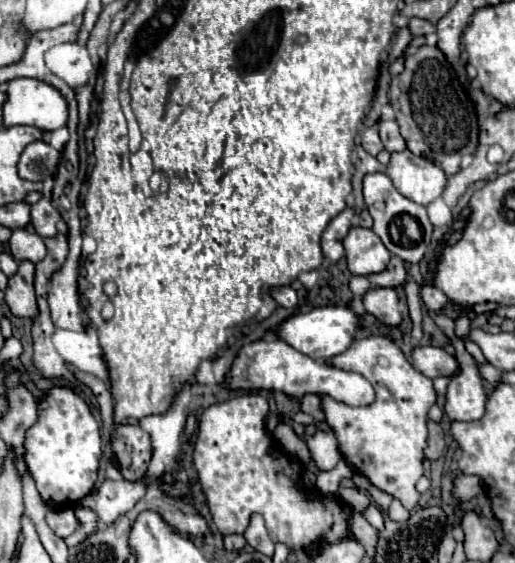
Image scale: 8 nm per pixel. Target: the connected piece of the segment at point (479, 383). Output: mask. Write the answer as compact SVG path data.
M450 335L450 343L456 349L456 357L460 361L462 371L448 383L444 411L452 421L482 419L482 415L486 413L486 399L488 399L484 379L470 353L466 353L466 349L460 347L462 341Z

